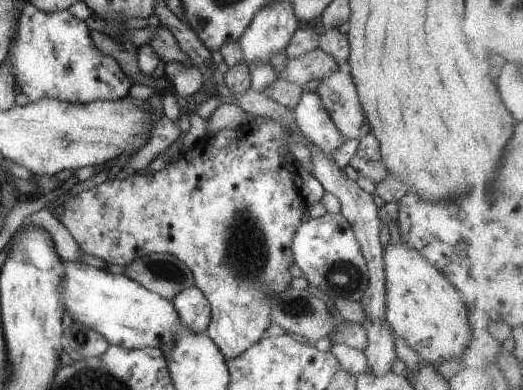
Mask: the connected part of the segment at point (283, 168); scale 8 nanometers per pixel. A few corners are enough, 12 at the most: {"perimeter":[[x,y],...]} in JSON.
{"perimeter":[[297,136],[216,152],[64,202],[82,253],[175,256],[226,361],[266,337],[308,207]]}

